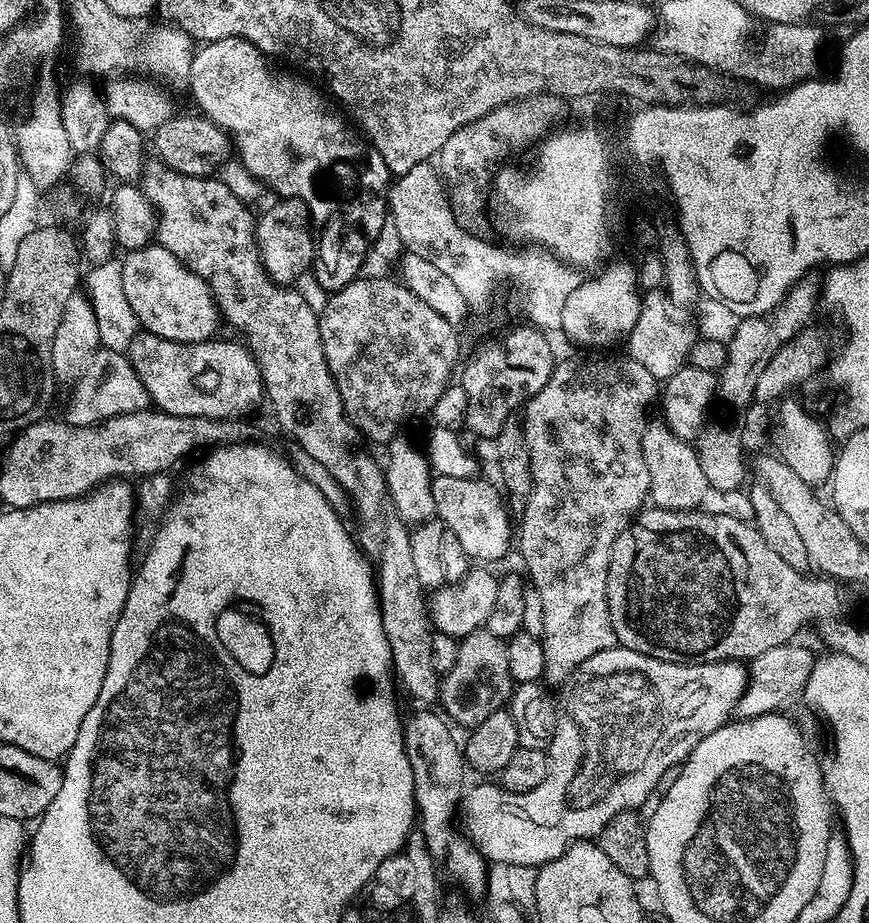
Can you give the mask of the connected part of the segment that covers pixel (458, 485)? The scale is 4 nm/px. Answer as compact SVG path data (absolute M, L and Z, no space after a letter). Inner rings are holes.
M433 475L432 493L436 516L444 523L445 529L458 534L462 550L473 561L500 560L514 542L514 520L508 517L508 508L500 497L500 492L492 484L481 478L454 478Z

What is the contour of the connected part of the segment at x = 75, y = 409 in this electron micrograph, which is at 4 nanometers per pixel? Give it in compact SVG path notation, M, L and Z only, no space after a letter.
M101 347L92 355L92 361L88 363L80 379L75 381L72 392L72 401L68 404L67 423L69 424L101 424L103 420L109 420L122 414L134 414L143 412L149 407L148 391L146 386L138 378L138 374L132 366L132 361L122 352L112 352L109 348Z

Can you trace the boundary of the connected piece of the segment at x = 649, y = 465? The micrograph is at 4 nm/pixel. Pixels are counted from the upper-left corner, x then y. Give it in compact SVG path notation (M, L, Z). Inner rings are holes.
M649 419L642 434L642 454L646 458L646 470L650 474L648 495L651 503L658 508L675 512L690 512L701 507L704 495L710 489L706 474L702 474L702 462L698 462L695 447L687 440L680 440L663 419Z

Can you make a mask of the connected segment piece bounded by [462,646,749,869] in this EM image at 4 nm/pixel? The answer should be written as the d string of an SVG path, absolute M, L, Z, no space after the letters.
M613 646L594 653L590 658L586 658L586 662L578 665L568 675L567 680L563 681L561 688L564 689L561 690L560 696L558 695L556 725L554 726L552 740L546 749L548 753L546 778L542 778L541 784L534 786L534 790L526 790L525 792L511 792L501 788L499 783L496 782L492 782L492 784L476 784L473 788L471 785L462 796L463 831L468 839L472 841L474 847L480 849L480 854L485 861L493 862L492 860L497 860L500 866L513 864L514 866L530 866L539 869L541 864L548 864L554 858L561 856L571 844L588 842L599 837L600 832L606 826L606 822L610 822L610 818L614 818L614 814L639 809L640 804L646 802L648 795L656 791L658 778L670 766L679 765L687 760L694 746L698 742L702 742L702 738L706 738L714 730L721 728L723 724L729 723L730 717L737 711L737 704L743 696L748 679L749 669L739 660L710 660L707 662L675 664L658 658L650 658L646 654L638 654L634 650L619 646Z

